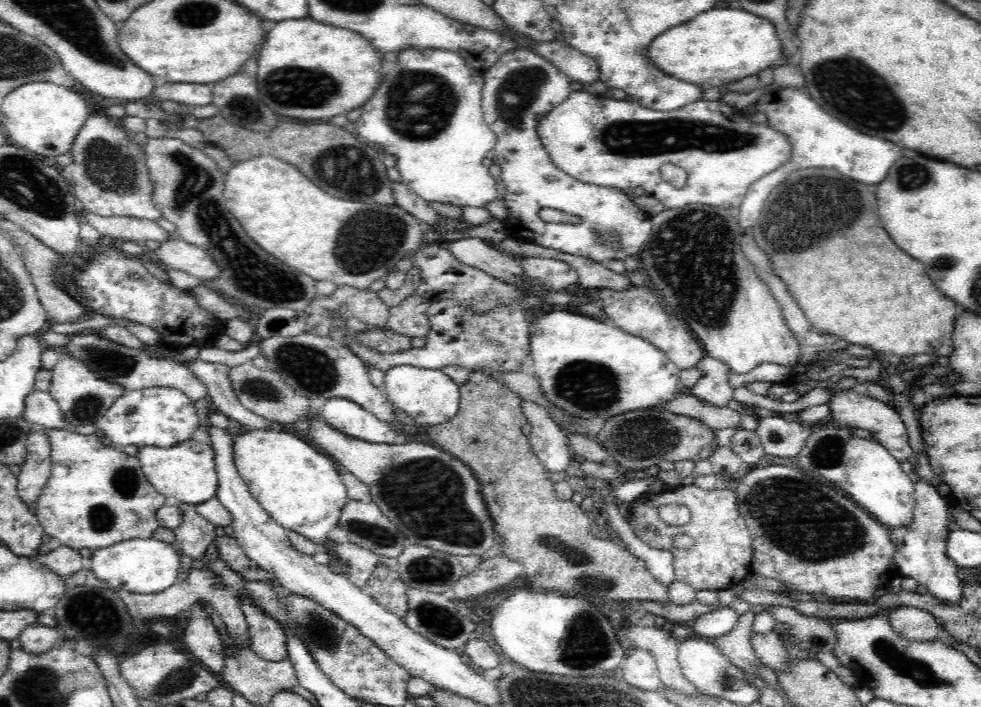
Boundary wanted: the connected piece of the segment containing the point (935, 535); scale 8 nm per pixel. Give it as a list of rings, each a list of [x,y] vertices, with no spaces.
[[[922,478],[914,483],[915,505],[911,512],[909,527],[889,528],[890,540],[895,544],[895,561],[900,576],[917,580],[928,588],[927,592],[938,599],[956,602],[962,596],[961,580],[957,573],[957,566],[946,554],[946,538],[949,535],[949,515],[952,500],[942,498],[937,488],[926,483]]]

